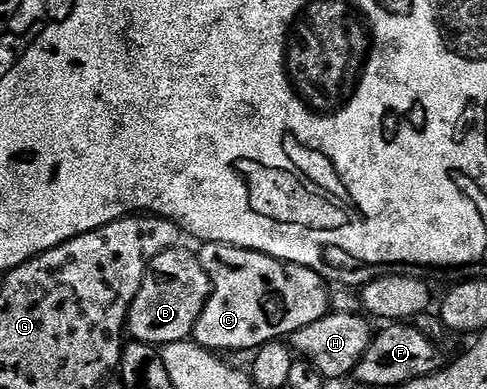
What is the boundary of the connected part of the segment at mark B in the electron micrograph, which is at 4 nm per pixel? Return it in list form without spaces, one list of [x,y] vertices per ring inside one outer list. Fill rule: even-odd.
[[[182,248],[161,252],[155,257],[153,273],[144,278],[133,300],[126,329],[134,341],[156,348],[190,339],[210,295],[211,281],[194,253]]]

